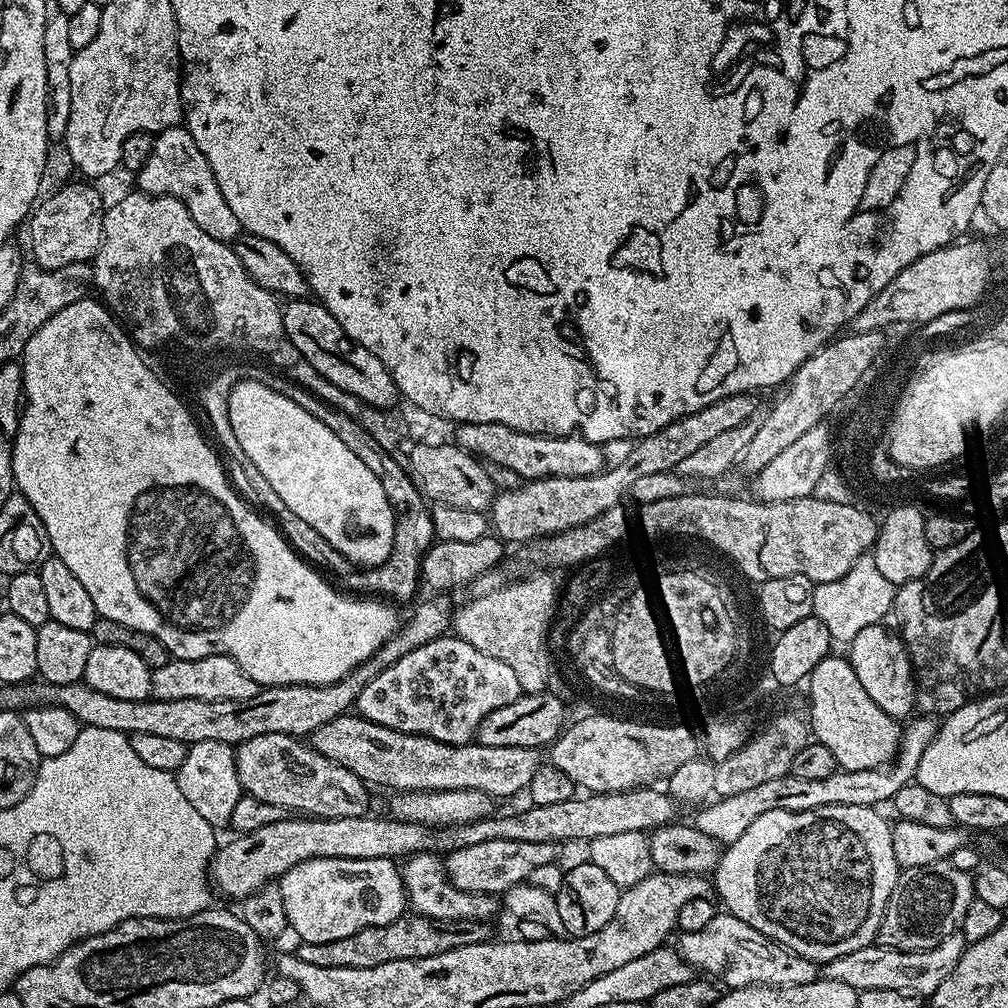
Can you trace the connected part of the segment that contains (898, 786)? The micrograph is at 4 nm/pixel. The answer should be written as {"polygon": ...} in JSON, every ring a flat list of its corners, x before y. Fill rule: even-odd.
{"polygon":[[920,714,909,719,903,725,900,733,900,745,895,757,881,768,837,770,823,779,796,778,789,774,782,778,770,778,770,782,762,782,750,790,742,790,742,794,713,799,708,805,713,804,704,812,703,830,706,834,710,834,710,838,714,838,718,844,727,846,736,841,739,835,750,826,750,822,754,822,754,818,758,818,770,810,801,812,822,806,876,808,881,806,880,804,886,803,887,805,894,800,898,790,902,790,903,787,917,779,916,771,919,768,921,771,930,742,934,742,936,737,937,727,937,721,928,714]]}

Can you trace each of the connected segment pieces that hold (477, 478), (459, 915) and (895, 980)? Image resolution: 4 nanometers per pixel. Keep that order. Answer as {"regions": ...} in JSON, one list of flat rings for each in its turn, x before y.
{"regions":[[[413,443,408,454,406,471,415,480,416,487,420,489,425,500,432,504,458,506,462,510,478,510,482,513,491,509,498,491,491,484,484,464,477,457,457,448,455,443,440,446]],[[417,852,405,859,402,864,404,877,404,895,409,909,417,916,425,916,431,920,449,922,488,922,498,912,498,900,492,894,463,892,452,886,444,860,430,852]],[[959,931,942,938,938,946,921,952,903,952,893,948,873,946,854,950,850,954,842,954,842,958,829,960,823,965,822,976,825,980,846,982,846,986,857,990,902,990,912,992,921,998,930,998,942,982,958,966,958,958,962,958,966,945]]]}

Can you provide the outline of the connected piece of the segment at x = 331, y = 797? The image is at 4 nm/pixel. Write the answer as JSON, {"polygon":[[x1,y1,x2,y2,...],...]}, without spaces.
{"polygon":[[258,734,258,738,250,738,235,745,234,751,241,789,262,802,282,806,292,814,303,814,305,817,321,820,362,816,369,811,369,785,362,778,358,778,358,774,346,770,346,766,338,766,338,762,330,762,330,758,318,754,318,750,314,750,311,743,303,739,286,734]]}

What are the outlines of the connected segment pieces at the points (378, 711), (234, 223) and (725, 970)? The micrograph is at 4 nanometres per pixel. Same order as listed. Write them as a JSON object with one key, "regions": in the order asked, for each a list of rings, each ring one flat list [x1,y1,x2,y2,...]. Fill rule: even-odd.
{"regions":[[[445,634,434,642,426,642,426,646,418,646,418,650,410,650,410,654,398,658,398,662,386,666,386,670,366,682,358,694,354,708,370,722,390,730,429,736,447,744,471,744,482,718,486,718,490,710,498,710,498,706,510,706,510,702,514,702,520,695,518,677,514,670,510,670,510,666,506,666,506,662,498,662,498,658,482,654,482,650,470,646,470,642,461,640,455,634]],[[177,126,155,133,153,149,138,173,139,191,149,196,173,196,190,210,190,218,198,222,201,230,206,230,210,238,232,242,241,235,242,229,238,218,230,214,230,206,226,198,222,198,222,190,218,190,218,182,214,179,214,170,210,170,210,162,206,162,206,154,198,150,198,142,188,133,187,127]],[[717,914,704,929,680,932,678,938,680,957,693,969,700,971,701,968,705,977,715,978,725,989,745,988,755,984,769,984,771,988,806,986,818,978,817,961,802,958,789,948,766,938,766,934,754,930,754,926,746,926,742,918]]]}

